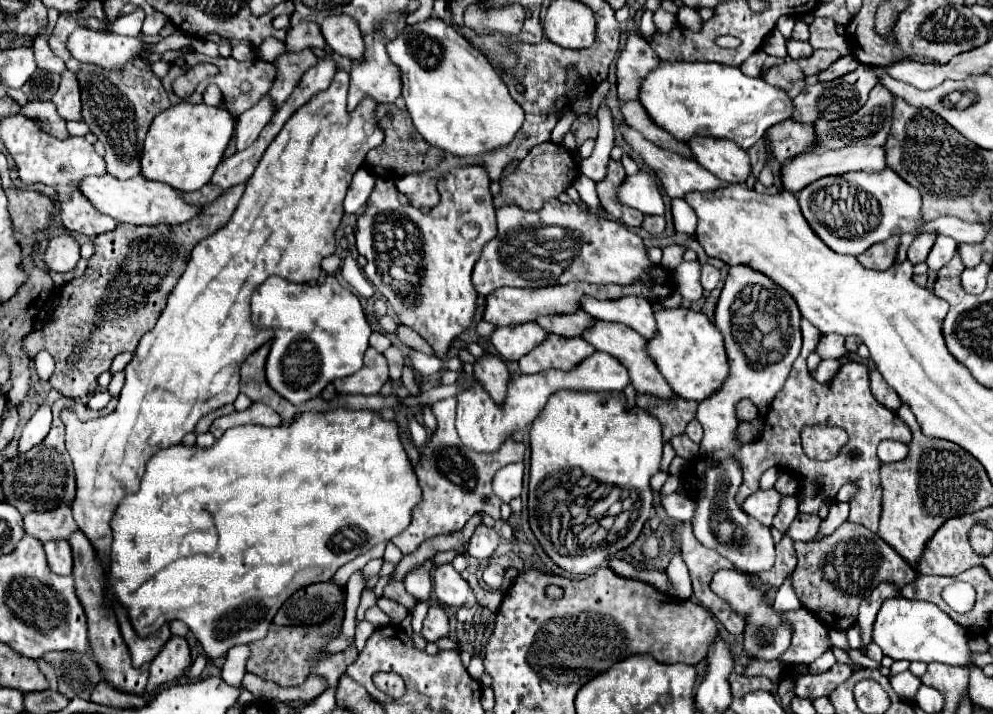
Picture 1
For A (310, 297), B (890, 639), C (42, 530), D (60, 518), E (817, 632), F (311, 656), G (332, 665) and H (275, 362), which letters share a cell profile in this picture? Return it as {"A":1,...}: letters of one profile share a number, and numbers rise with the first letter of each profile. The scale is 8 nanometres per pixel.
{"A":1,"B":2,"C":3,"D":3,"E":4,"F":5,"G":5,"H":1}

